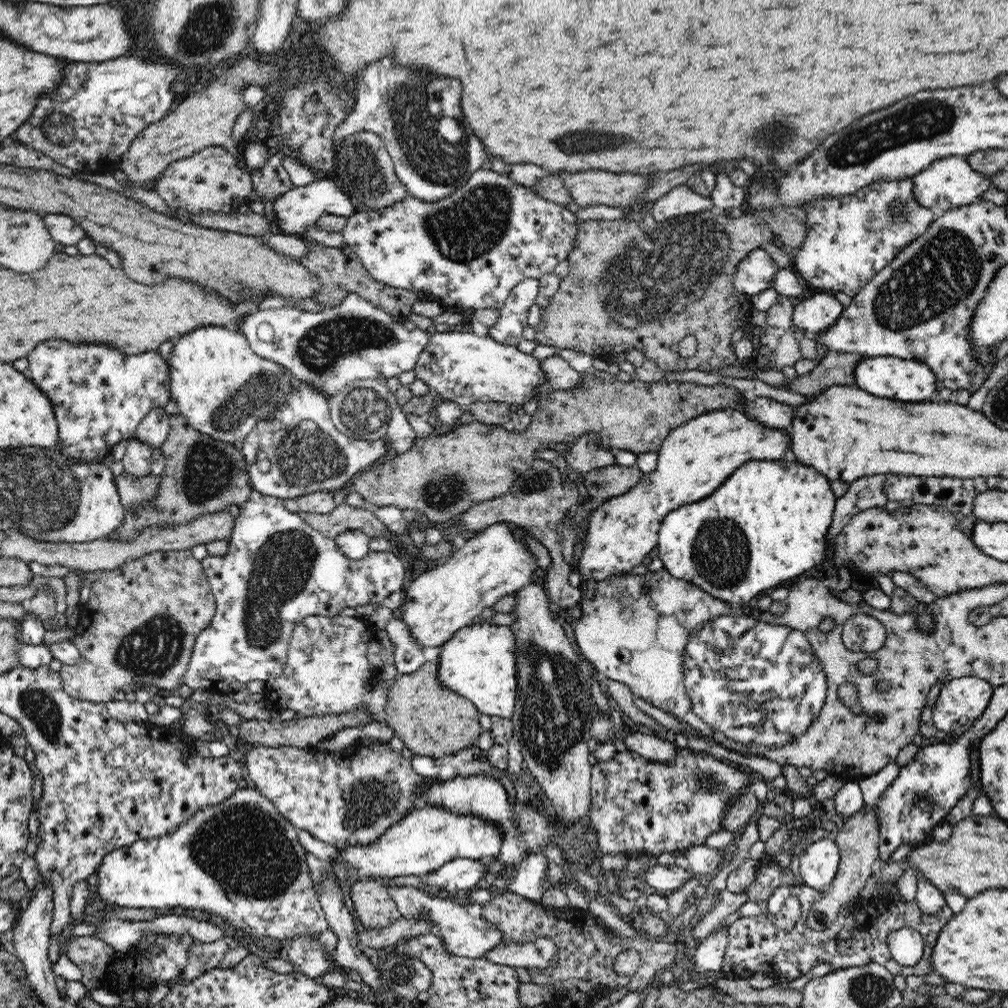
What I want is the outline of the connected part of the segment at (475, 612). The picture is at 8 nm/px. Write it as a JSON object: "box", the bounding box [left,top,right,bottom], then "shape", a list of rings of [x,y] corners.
{"box":[401,522,539,646],"shape":[[[494,522],[462,540],[447,563],[412,580],[404,593],[401,618],[420,646],[442,646],[450,636],[454,636],[454,632],[472,625],[484,607],[492,607],[504,596],[532,583],[532,575],[539,566],[537,556],[516,530],[525,531],[525,528],[511,522]]]}

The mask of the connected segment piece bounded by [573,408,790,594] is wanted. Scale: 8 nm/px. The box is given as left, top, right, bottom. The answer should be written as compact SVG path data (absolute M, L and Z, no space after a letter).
M737 408L704 412L677 426L660 442L656 453L657 466L652 472L643 473L640 482L630 488L628 492L604 499L604 502L595 505L588 518L589 525L585 537L579 537L582 550L578 564L573 568L578 572L580 578L578 590L584 594L590 579L595 582L606 580L608 576L628 573L634 566L642 564L644 558L657 547L659 525L669 512L684 504L690 504L710 496L744 462L748 462L748 460L780 461L784 452L788 452L788 450L790 450L788 434L762 427L758 421L746 417L741 409Z

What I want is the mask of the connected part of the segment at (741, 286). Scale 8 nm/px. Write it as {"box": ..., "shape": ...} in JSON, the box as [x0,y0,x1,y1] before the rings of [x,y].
{"box":[734,247,778,297],"shape":[[[762,247],[756,248],[737,266],[734,287],[744,296],[753,297],[772,287],[778,271],[768,252]]]}

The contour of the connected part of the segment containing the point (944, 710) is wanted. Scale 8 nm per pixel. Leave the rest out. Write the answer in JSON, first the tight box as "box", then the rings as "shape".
{"box":[934,676,993,737],"shape":[[[966,676],[942,684],[934,706],[934,725],[942,732],[960,737],[982,716],[993,694],[993,687],[986,681]]]}

